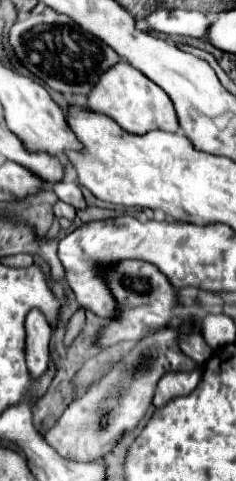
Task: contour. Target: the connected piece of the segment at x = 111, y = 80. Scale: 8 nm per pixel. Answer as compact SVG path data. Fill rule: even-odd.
M122 61L112 65L106 73L102 73L102 77L98 79L98 83L94 85L94 89L88 95L86 109L108 115L124 131L134 133L134 135L142 135L142 133L148 133L154 129L176 133L180 129L178 115L176 115L176 109L174 109L170 97L156 83L152 83L144 73L138 73L138 69L134 69L130 63L122 63Z

